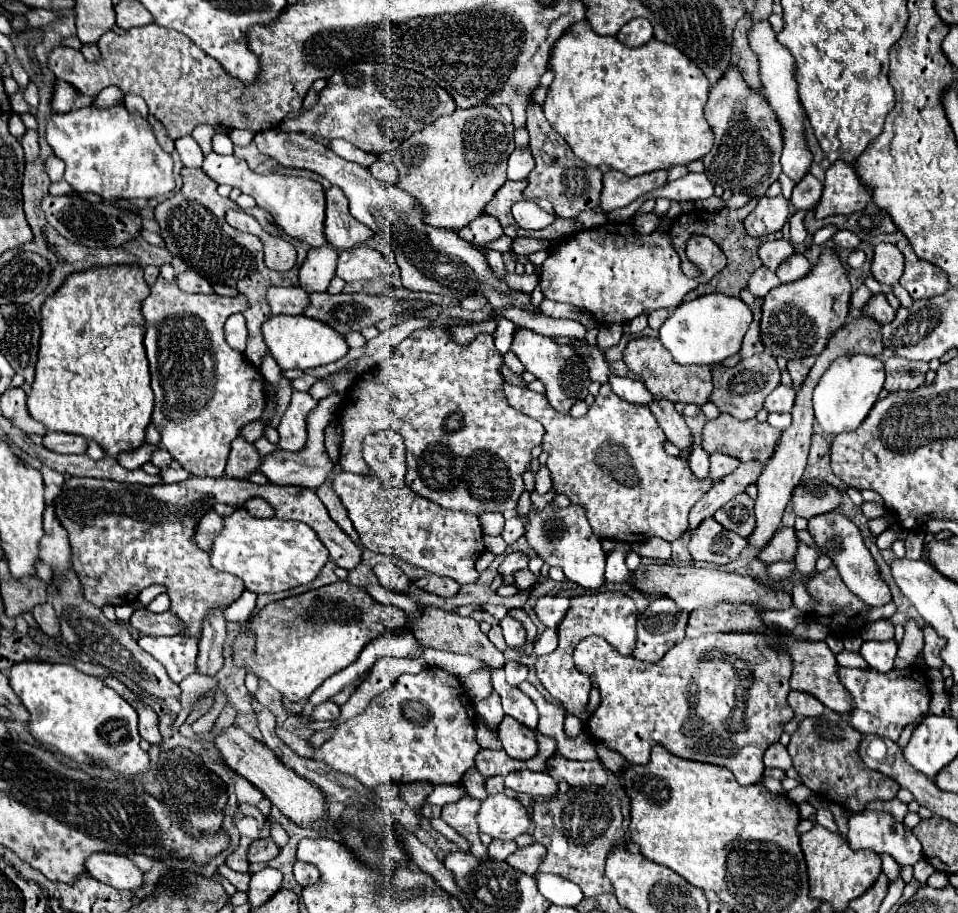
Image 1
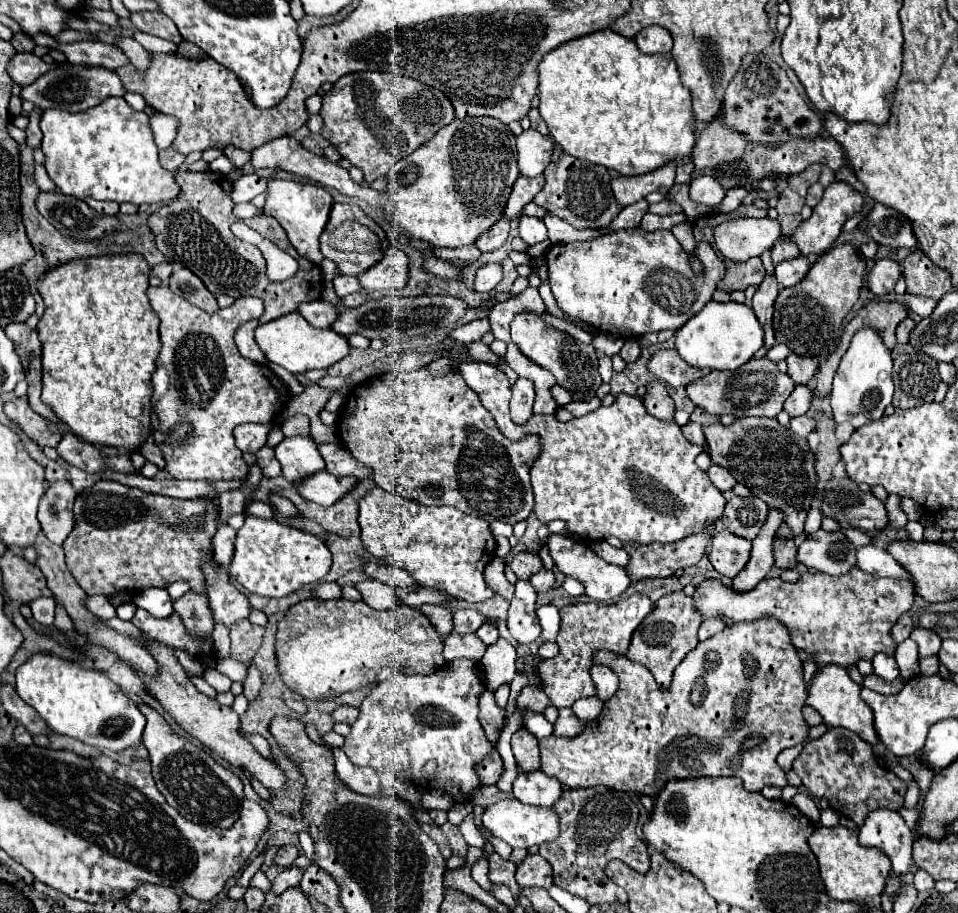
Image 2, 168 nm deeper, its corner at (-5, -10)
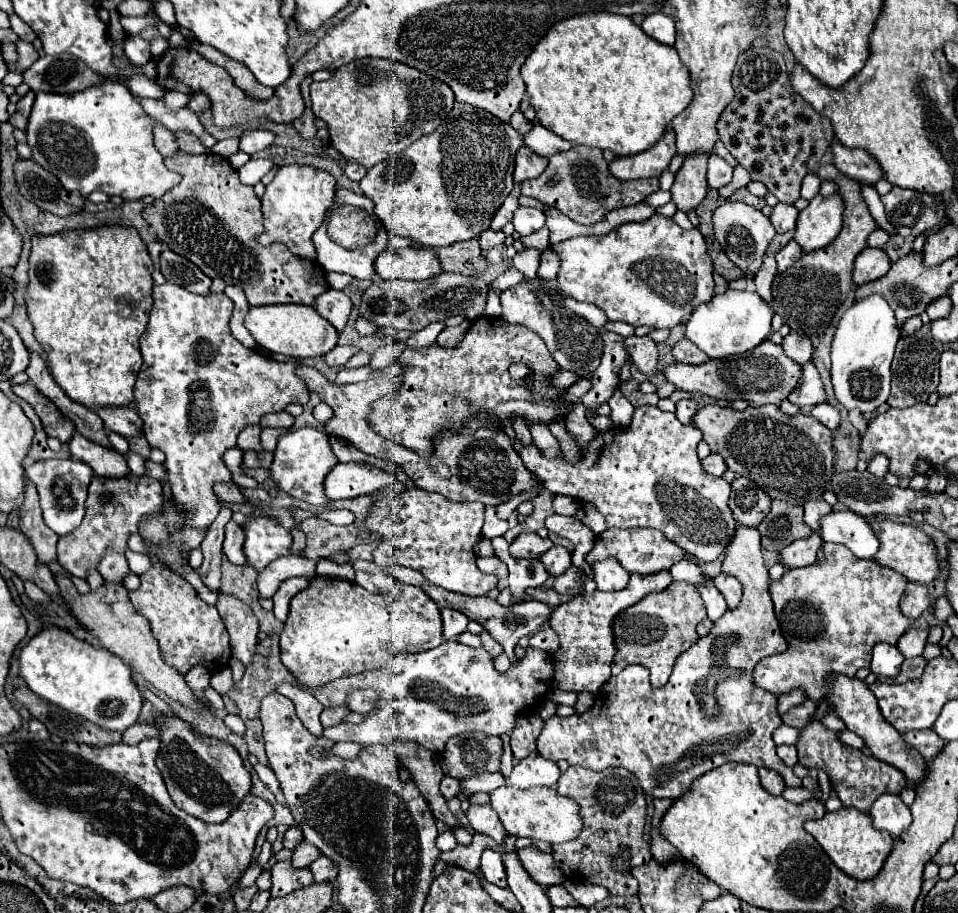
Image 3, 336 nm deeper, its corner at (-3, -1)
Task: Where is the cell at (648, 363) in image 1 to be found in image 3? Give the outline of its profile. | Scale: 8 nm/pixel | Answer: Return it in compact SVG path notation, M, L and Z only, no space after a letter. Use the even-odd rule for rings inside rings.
M681 340L673 346L673 356L677 362L687 362L687 364L703 364L709 360L709 356L705 356L705 352L701 352L691 340Z

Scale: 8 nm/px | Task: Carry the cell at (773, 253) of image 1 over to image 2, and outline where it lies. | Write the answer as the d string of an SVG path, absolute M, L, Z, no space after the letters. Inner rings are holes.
M777 241L771 249L771 257L773 257L773 263L779 265L781 261L787 261L787 259L793 259L793 257L799 257L799 247L793 243L793 241Z

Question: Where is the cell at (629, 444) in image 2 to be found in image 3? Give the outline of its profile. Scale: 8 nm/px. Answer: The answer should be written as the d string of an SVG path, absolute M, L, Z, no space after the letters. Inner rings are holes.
M641 406L641 408L637 408L637 410L633 412L633 422L631 422L627 428L623 428L623 430L597 432L597 436L595 436L593 442L589 442L587 446L581 446L581 462L579 462L579 464L569 464L569 462L563 460L563 456L561 456L561 458L555 458L555 460L547 460L547 458L539 452L539 448L537 448L535 444L523 446L519 440L515 440L515 450L517 450L517 454L521 456L521 460L525 462L525 466L527 466L531 472L535 472L535 474L543 480L543 486L545 486L549 492L553 492L555 496L557 496L557 494L567 494L567 496L573 496L573 498L577 498L577 500L581 500L581 502L593 502L595 508L605 516L607 526L615 526L615 528L641 526L641 528L655 528L655 530L661 530L661 532L665 534L667 540L677 542L679 548L683 548L687 554L695 556L695 558L701 560L701 562L713 562L713 560L717 560L721 554L725 554L725 548L727 548L729 540L733 538L733 532L737 530L739 524L737 524L737 520L733 518L733 512L729 512L729 504L727 504L727 500L729 500L729 482L725 482L723 478L715 478L715 476L707 474L707 472L703 470L699 458L697 458L697 444L701 442L701 438L703 438L703 436L701 436L701 432L699 432L695 426L691 426L691 424L681 424L681 422L677 420L675 414L663 412L663 410L655 408L655 406Z

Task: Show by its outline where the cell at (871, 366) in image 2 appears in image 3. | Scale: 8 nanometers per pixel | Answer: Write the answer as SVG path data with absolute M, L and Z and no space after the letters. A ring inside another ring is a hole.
M871 294L863 300L857 300L839 320L839 326L833 336L831 344L831 376L833 376L833 388L837 400L847 408L847 410L861 410L861 412L873 412L879 408L887 398L889 398L889 382L891 382L891 360L895 354L895 344L901 336L901 328L897 326L895 314L885 302L883 296Z

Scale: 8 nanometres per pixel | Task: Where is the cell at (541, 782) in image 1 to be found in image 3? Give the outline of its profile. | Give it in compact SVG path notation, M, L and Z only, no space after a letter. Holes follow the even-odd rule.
M539 752L519 760L513 766L509 776L509 784L517 788L531 788L531 786L555 786L561 772L559 766L551 760L545 760Z

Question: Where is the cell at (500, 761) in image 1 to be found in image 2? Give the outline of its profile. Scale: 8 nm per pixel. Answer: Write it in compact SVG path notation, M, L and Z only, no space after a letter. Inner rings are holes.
M497 749L491 751L491 755L487 759L481 761L481 765L477 767L477 775L481 779L481 785L495 785L501 777L501 773L505 771L503 767L503 759L497 753Z

